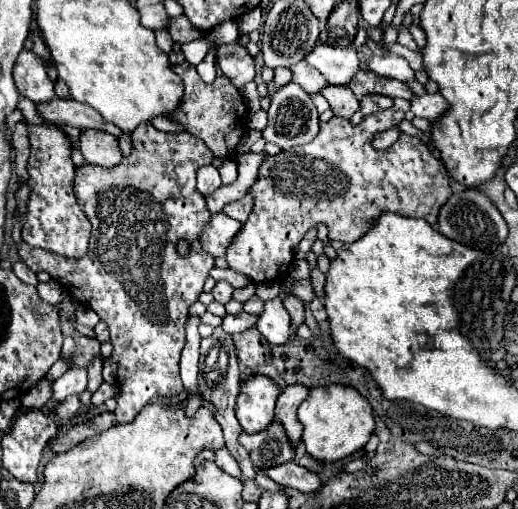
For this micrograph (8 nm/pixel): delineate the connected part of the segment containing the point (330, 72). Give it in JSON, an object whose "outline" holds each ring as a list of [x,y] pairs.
{"outline":[[[319,44],[305,58],[309,66],[317,68],[329,84],[349,84],[349,80],[359,70],[359,58],[355,50],[349,48],[333,48],[327,44]]]}

